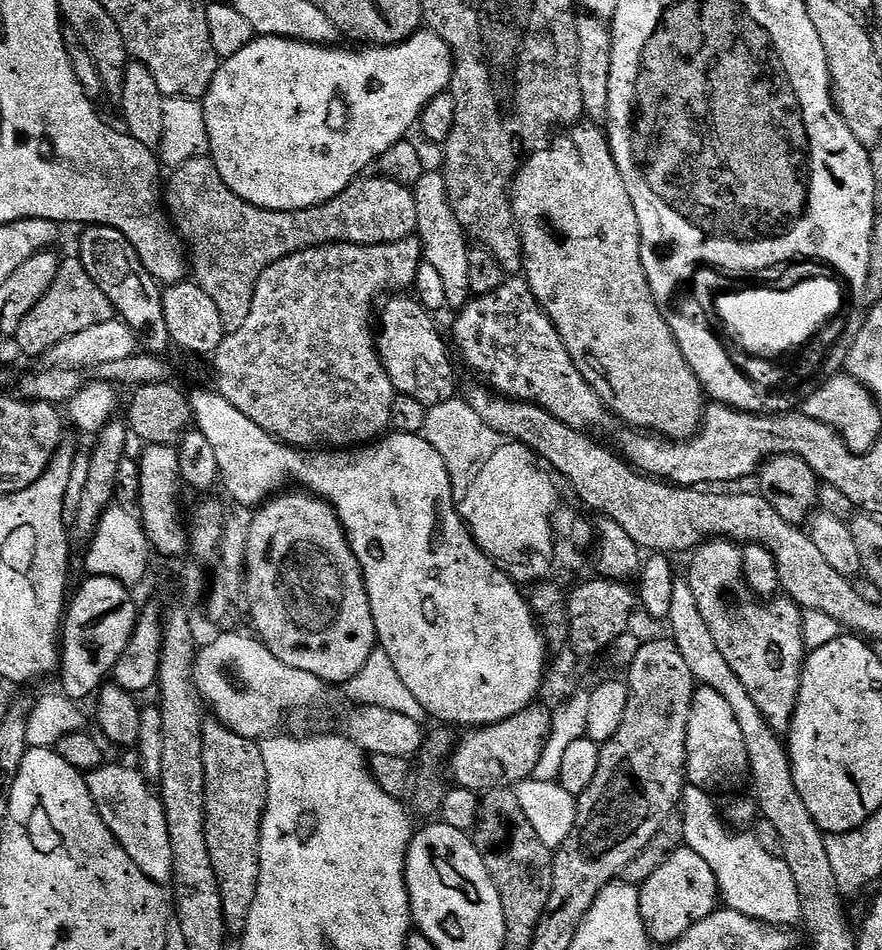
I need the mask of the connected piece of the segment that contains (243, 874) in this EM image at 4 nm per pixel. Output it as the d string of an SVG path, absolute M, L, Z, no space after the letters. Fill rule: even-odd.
M215 718L205 719L202 746L206 847L210 849L210 862L214 862L214 874L222 894L224 927L229 933L240 934L258 894L260 823L268 797L264 750L257 741L234 734L234 730Z

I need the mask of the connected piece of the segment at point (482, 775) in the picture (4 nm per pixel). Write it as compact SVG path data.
M536 702L532 707L506 718L501 724L480 726L469 731L472 733L465 740L461 739L452 753L451 779L459 787L477 794L486 793L491 788L511 788L523 784L535 773L544 741L552 733L553 719L553 713L544 712L540 702Z

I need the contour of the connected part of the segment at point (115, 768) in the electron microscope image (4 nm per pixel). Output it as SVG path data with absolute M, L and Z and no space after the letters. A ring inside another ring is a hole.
M108 762L87 773L90 798L94 798L94 806L102 822L106 822L110 834L114 834L122 850L130 854L134 866L138 866L138 870L142 870L146 878L164 886L172 879L172 847L170 830L166 826L164 801L159 791L152 789L151 792L148 789L149 781L144 773L135 767L132 768Z

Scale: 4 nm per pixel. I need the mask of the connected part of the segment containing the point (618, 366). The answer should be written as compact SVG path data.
M577 122L567 130L561 131L559 133L561 136L549 148L538 149L532 157L529 155L521 163L520 171L516 173L516 178L512 181L510 195L512 197L514 218L522 238L522 254L524 255L522 276L523 279L527 280L534 298L540 303L540 308L552 319L552 324L558 330L560 341L566 346L574 366L580 371L582 378L586 378L586 382L598 394L598 398L604 404L604 407L612 413L617 421L624 420L620 422L633 430L643 430L649 434L665 437L673 442L689 440L691 436L695 436L700 429L700 421L704 419L706 393L701 388L694 370L690 370L690 366L670 330L668 317L662 311L661 305L657 304L656 297L653 296L650 290L646 270L640 261L638 214L634 214L634 202L630 202L626 182L614 162L612 147L608 145L607 135L601 129L599 132L596 128L599 127L592 122Z

